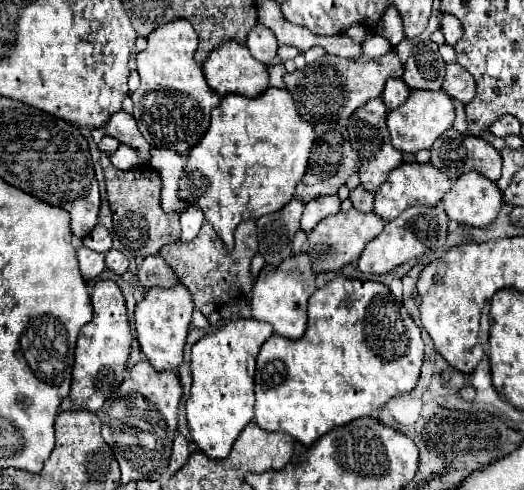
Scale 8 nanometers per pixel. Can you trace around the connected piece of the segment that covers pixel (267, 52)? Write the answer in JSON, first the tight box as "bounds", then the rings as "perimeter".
{"bounds":[246,24,278,64],"perimeter":[[[256,24],[252,28],[252,32],[246,38],[246,46],[250,54],[262,64],[268,64],[276,56],[276,50],[278,50],[278,42],[274,40],[274,34],[262,24]]]}

